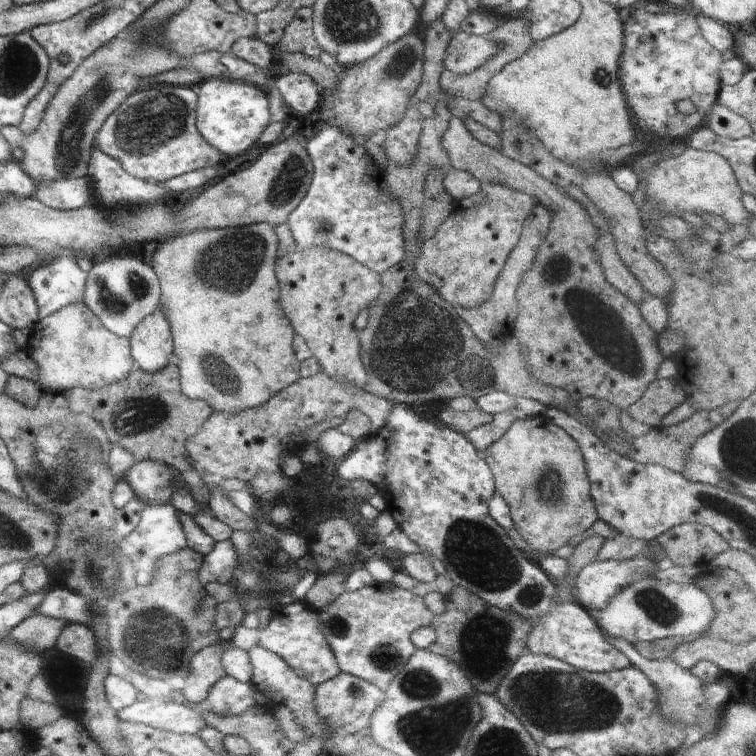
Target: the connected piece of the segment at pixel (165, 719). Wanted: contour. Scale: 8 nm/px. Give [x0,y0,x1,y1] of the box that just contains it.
[122,700,204,734]

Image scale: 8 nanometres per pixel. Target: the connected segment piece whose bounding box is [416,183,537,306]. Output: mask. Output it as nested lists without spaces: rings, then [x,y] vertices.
[[[482,183],[478,194],[458,199],[436,236],[428,238],[416,260],[416,274],[432,284],[438,294],[460,306],[484,302],[521,235],[525,218],[537,200],[532,195],[494,183]]]

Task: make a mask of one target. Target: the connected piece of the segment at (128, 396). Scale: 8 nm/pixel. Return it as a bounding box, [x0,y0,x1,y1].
[63,360,214,507]

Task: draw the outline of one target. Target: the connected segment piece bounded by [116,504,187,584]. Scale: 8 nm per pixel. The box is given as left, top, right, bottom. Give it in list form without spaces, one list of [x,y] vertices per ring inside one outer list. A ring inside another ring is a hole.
[[[172,504],[155,507],[144,506],[141,510],[140,526],[128,538],[124,538],[120,544],[116,544],[118,552],[126,554],[130,558],[130,562],[138,568],[138,582],[140,584],[150,584],[152,582],[152,578],[148,578],[148,574],[142,572],[142,570],[146,570],[148,566],[156,566],[160,556],[166,556],[166,554],[172,554],[172,552],[180,552],[187,547],[181,514]]]

